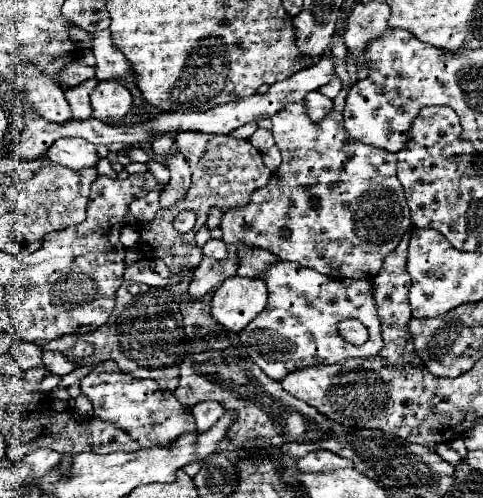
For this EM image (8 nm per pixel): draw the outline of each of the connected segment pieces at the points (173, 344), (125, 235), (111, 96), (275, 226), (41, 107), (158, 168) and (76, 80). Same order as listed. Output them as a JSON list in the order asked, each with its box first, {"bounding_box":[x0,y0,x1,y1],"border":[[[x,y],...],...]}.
[{"bounding_box":[85,281,190,393],"border":[[[123,281],[115,293],[115,309],[109,323],[99,331],[85,334],[85,341],[95,345],[91,365],[101,361],[115,361],[117,367],[133,377],[147,377],[159,383],[167,393],[173,393],[179,383],[179,367],[183,359],[185,327],[179,313],[179,303],[190,301],[189,295],[176,295],[165,287],[149,287],[135,281]]]},{"bounding_box":[120,224,140,249],"border":[[[127,224],[123,227],[120,241],[126,249],[131,249],[139,244],[140,231],[136,225]]]},{"bounding_box":[91,81,133,125],"border":[[[101,81],[91,95],[93,117],[109,125],[119,125],[123,117],[131,111],[131,105],[133,105],[133,95],[129,93],[127,87],[119,83]]]},{"bounding_box":[189,103,411,299],"border":[[[289,103],[277,115],[273,115],[271,121],[275,145],[283,155],[281,167],[273,173],[275,181],[269,181],[269,185],[257,189],[245,207],[223,213],[219,227],[223,229],[223,241],[227,243],[229,255],[223,261],[203,259],[197,265],[189,285],[191,299],[201,299],[209,291],[215,291],[225,279],[235,275],[237,257],[233,245],[239,243],[265,247],[283,261],[295,261],[329,277],[363,279],[373,277],[381,269],[385,255],[391,253],[403,239],[405,231],[411,229],[409,207],[403,195],[403,187],[395,175],[395,153],[351,139],[343,127],[341,113],[337,111],[331,111],[325,121],[313,125],[305,115],[303,103]]]},{"bounding_box":[21,65,73,123],"border":[[[25,65],[21,69],[25,75],[25,89],[33,103],[33,109],[47,121],[53,123],[67,123],[73,119],[71,107],[65,99],[65,93],[59,85],[55,85],[49,77],[37,71],[33,65]]]},{"bounding_box":[149,161,169,183],"border":[[[149,161],[149,171],[153,173],[153,177],[161,183],[167,183],[169,181],[169,169],[165,169],[163,163],[159,161]]]},{"bounding_box":[57,63,95,87],"border":[[[69,63],[61,75],[57,77],[57,81],[61,81],[63,87],[77,87],[79,83],[93,79],[95,77],[95,67],[85,65],[85,63]]]}]

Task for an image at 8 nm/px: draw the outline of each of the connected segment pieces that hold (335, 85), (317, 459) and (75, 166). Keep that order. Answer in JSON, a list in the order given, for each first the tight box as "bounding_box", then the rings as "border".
[{"bounding_box":[319,77,343,99],"border":[[[335,77],[335,79],[331,79],[331,83],[327,83],[325,87],[321,87],[319,93],[323,93],[323,95],[329,97],[329,99],[335,99],[335,97],[341,93],[341,89],[343,89],[343,83]]]},{"bounding_box":[297,451,353,473],"border":[[[313,451],[297,461],[299,471],[305,473],[327,473],[327,471],[337,471],[337,469],[347,469],[353,467],[349,459],[341,459],[339,455],[333,455],[329,451]]]},{"bounding_box":[47,139,99,171],"border":[[[59,139],[47,151],[47,159],[73,171],[81,171],[85,167],[95,167],[99,155],[97,147],[85,139]]]}]

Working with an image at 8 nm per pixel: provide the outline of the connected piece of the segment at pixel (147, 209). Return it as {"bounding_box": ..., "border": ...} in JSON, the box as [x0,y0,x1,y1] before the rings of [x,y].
{"bounding_box":[131,191,159,225],"border":[[[151,191],[147,197],[135,199],[131,203],[131,213],[135,215],[137,221],[141,221],[141,225],[147,225],[149,221],[153,221],[157,211],[159,211],[159,191]]]}

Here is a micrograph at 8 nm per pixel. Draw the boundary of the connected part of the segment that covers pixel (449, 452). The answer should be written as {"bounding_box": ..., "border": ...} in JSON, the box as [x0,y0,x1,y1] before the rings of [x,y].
{"bounding_box":[433,445,461,465],"border":[[[437,445],[437,447],[433,447],[433,451],[435,451],[441,459],[445,459],[445,461],[449,461],[449,463],[453,463],[453,465],[457,465],[457,463],[461,461],[461,457],[459,457],[451,447],[447,447],[447,445]]]}

